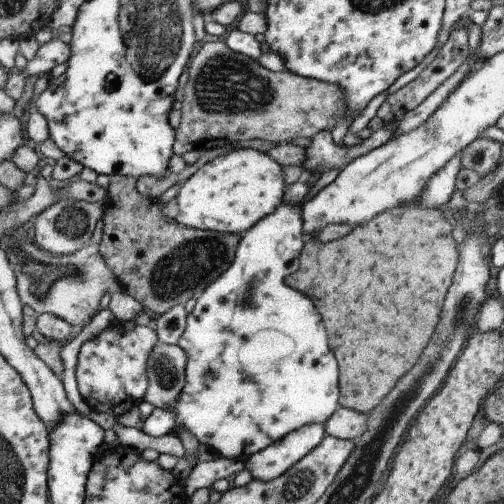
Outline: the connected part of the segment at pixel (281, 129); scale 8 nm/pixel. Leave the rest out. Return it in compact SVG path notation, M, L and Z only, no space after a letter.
M211 38L199 46L189 60L188 79L183 88L180 108L181 118L174 129L172 154L183 156L189 150L202 151L231 145L241 140L259 138L276 145L287 143L291 138L309 138L321 130L331 130L336 121L344 116L346 102L343 89L335 83L302 77L287 69L270 71L256 60L233 52L223 40Z

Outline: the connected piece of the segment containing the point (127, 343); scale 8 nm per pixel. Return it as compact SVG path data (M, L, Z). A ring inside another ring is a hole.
M120 322L107 325L101 332L83 341L76 354L75 378L79 394L83 400L94 410L106 410L117 414L132 406L138 406L144 398L148 387L146 368L150 358L151 349L156 343L156 334L149 327L134 326L131 330L124 331L119 327Z

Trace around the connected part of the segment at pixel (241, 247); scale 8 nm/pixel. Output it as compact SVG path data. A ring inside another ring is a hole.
M282 200L268 215L265 215L249 230L241 234L229 268L202 290L202 293L196 298L193 309L186 315L183 332L176 342L176 345L186 352L187 359L184 386L181 389L177 402L170 411L154 408L151 414L142 419L138 424L140 432L148 436L174 435L174 430L181 425L189 429L189 432L194 434L195 438L198 438L199 444L205 444L205 446L221 457L238 459L244 462L251 455L263 450L266 446L282 439L286 434L298 428L305 427L306 425L324 426L327 419L339 408L337 404L337 400L339 400L339 392L337 392L337 364L335 364L335 358L333 358L331 350L327 348L327 338L325 338L325 330L323 330L321 318L319 318L319 314L315 312L315 308L311 306L311 302L303 294L299 294L299 291L291 289L283 281L285 276L298 269L298 256L305 240L302 232L300 211L299 203L290 204Z

